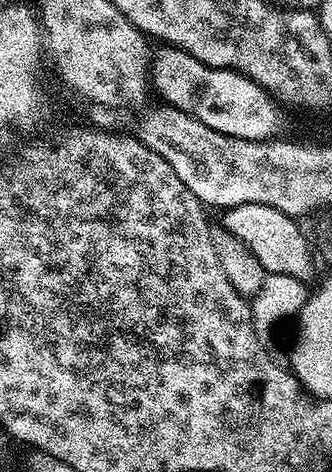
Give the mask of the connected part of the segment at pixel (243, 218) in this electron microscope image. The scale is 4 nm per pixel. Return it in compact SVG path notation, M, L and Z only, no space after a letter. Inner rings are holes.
M261 203L235 206L224 210L223 216L223 229L246 246L249 254L259 261L266 274L291 275L296 281L310 280L309 276L313 273L313 253L294 218Z

